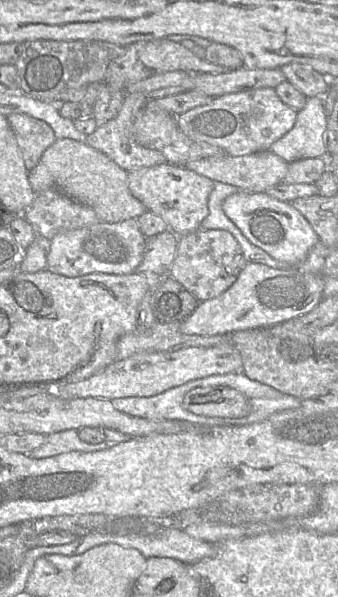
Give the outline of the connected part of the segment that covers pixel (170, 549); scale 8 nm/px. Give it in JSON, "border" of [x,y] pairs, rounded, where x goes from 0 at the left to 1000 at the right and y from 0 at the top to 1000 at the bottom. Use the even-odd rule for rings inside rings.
{"border":[[[488,884],[456,894],[373,894],[355,896],[331,891],[269,891],[240,901],[240,910],[222,921],[222,928],[240,928],[257,921],[302,911],[337,910],[367,918],[396,918],[420,926],[426,933],[506,935],[541,941],[550,946],[577,945],[601,936],[630,933],[642,925],[642,915],[624,910],[574,903],[544,888],[527,884]]]}

